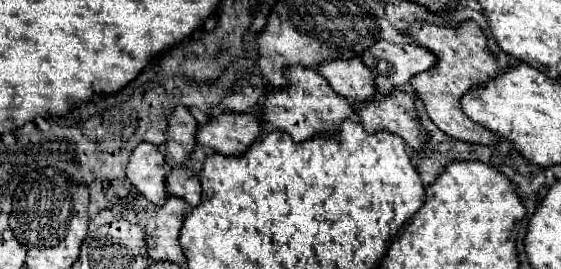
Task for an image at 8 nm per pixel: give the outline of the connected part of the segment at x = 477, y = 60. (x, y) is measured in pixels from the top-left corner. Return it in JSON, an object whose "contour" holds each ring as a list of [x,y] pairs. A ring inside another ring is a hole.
{"contour":[[[465,22],[461,28],[441,28],[435,24],[413,24],[409,34],[425,48],[429,48],[433,54],[437,54],[437,66],[433,70],[427,70],[425,74],[417,74],[413,78],[413,88],[417,90],[417,96],[423,100],[427,114],[431,120],[449,136],[469,142],[469,144],[485,144],[485,146],[497,146],[499,138],[491,130],[483,128],[481,124],[473,122],[463,110],[461,110],[461,96],[473,88],[479,88],[487,84],[489,80],[497,78],[501,74],[501,68],[497,66],[497,60],[493,52],[487,46],[487,36],[483,34],[481,26],[475,22]]]}

